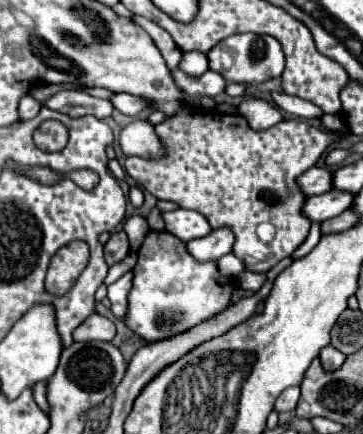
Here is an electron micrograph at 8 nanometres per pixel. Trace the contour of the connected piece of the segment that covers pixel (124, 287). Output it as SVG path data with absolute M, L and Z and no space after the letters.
M132 271L124 273L116 283L112 283L112 285L108 287L108 299L110 299L110 303L112 303L110 309L112 309L112 313L114 313L118 319L122 319L124 313L126 313L126 307L128 307L126 295L128 295L130 287L132 287Z

